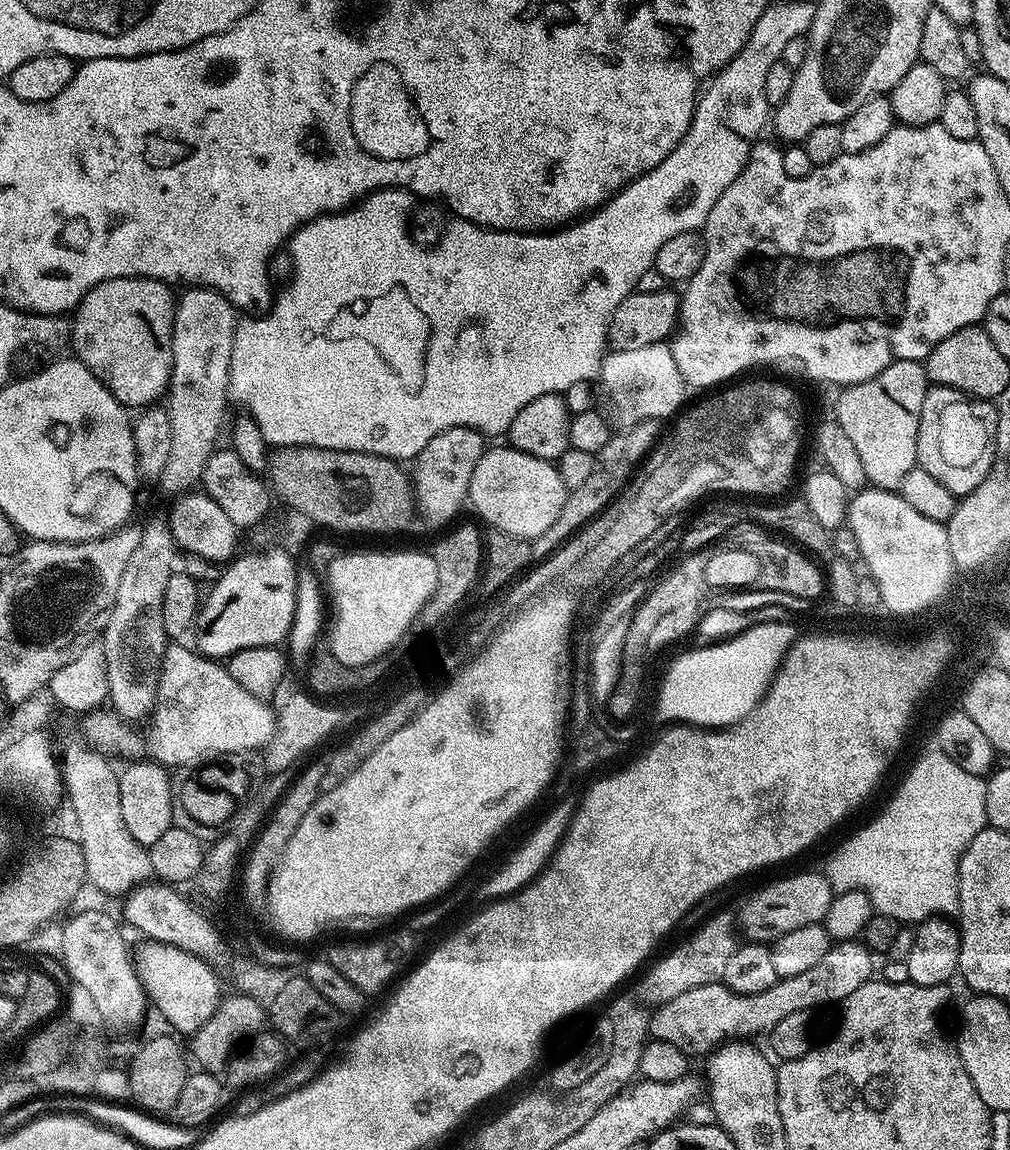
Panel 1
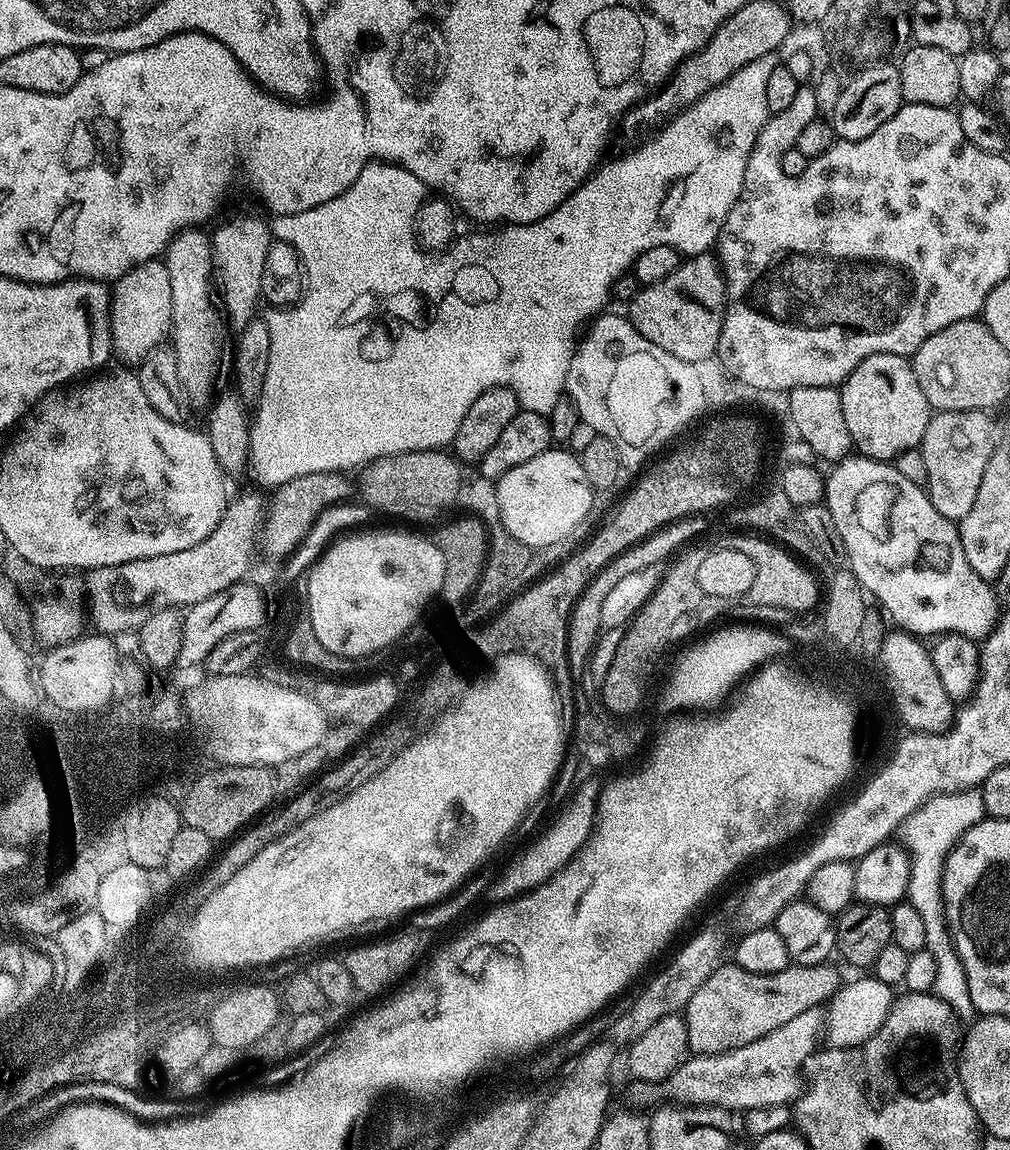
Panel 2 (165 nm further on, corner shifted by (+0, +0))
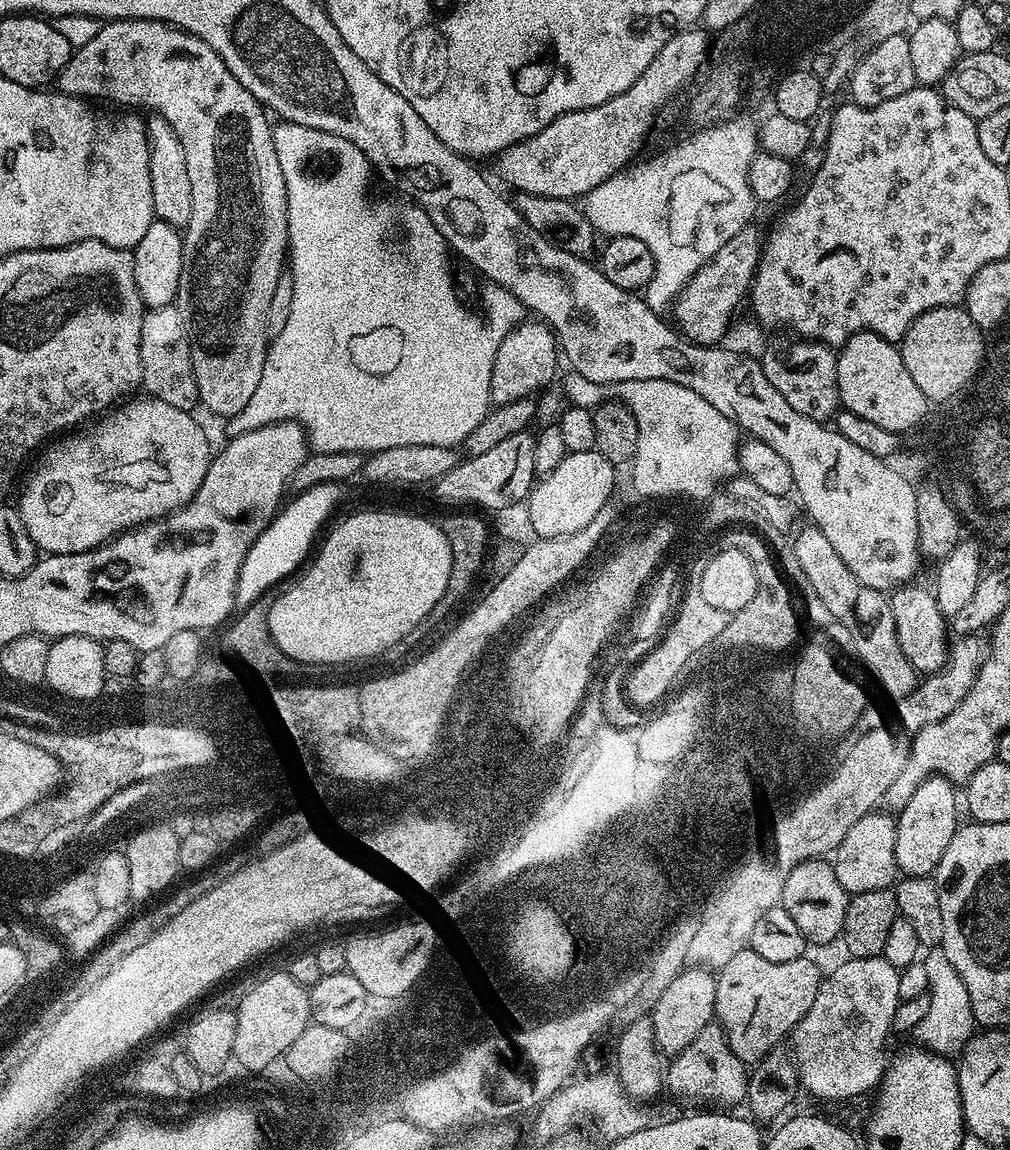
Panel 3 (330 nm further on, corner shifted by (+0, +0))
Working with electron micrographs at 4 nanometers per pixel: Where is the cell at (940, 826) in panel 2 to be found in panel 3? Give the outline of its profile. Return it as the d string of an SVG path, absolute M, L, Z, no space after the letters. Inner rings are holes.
M943 948L927 949L922 962L926 966L930 1014L926 1014L926 1018L922 1018L922 1022L918 1022L914 1029L915 1043L929 1052L952 1058L963 1052L965 1044L972 1039L978 1028L970 1006L970 994L966 994L966 982L958 978L958 970L950 966L950 958L946 958Z

